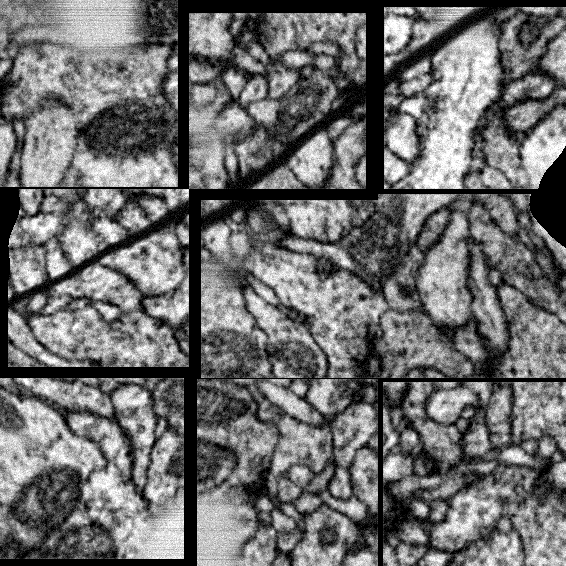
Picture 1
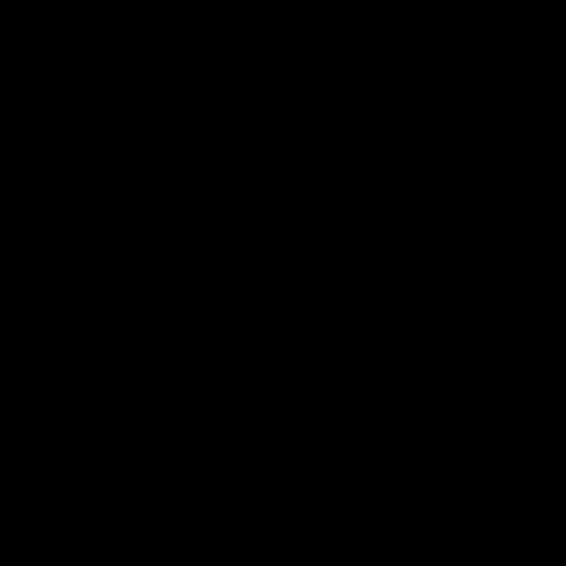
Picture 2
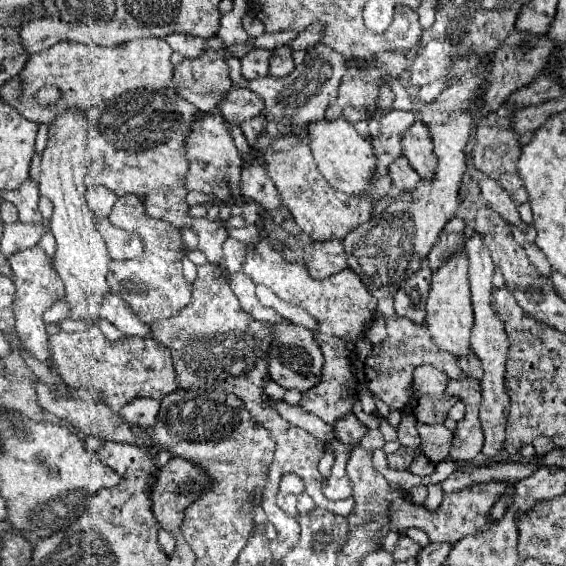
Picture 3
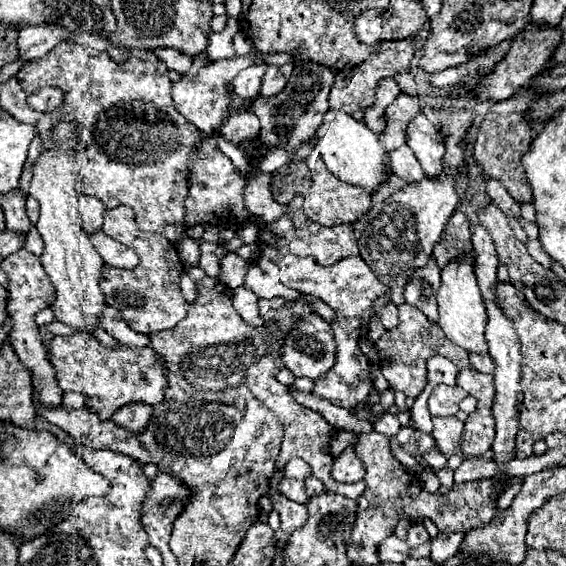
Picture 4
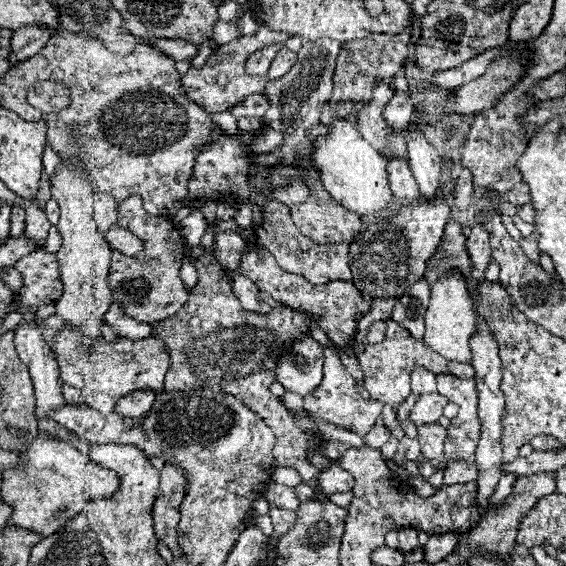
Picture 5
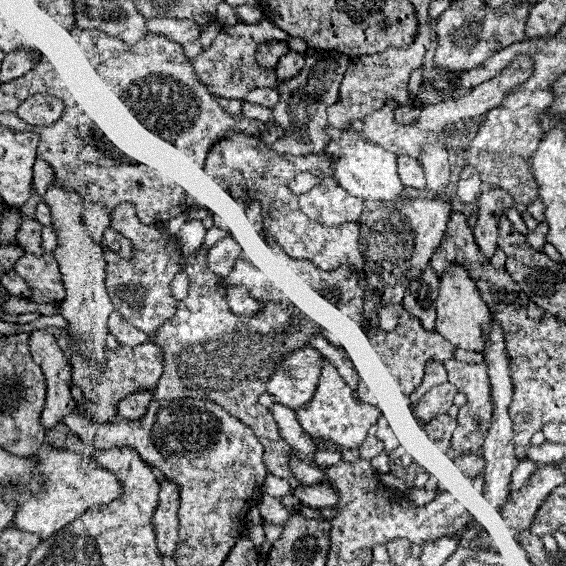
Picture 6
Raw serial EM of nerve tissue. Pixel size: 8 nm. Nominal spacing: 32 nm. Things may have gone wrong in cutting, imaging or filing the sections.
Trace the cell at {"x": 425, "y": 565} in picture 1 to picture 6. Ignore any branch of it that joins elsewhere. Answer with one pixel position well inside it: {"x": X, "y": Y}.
{"x": 434, "y": 555}

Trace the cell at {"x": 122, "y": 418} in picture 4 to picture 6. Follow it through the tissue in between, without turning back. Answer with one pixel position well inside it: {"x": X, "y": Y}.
{"x": 133, "y": 407}

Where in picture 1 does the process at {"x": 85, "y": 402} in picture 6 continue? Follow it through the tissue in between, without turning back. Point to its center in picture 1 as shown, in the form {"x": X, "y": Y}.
{"x": 137, "y": 348}

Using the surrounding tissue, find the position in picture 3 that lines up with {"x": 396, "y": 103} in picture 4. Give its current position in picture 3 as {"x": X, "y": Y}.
{"x": 395, "y": 113}

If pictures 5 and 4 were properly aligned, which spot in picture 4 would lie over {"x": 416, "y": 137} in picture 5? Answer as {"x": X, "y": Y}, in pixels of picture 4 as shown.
{"x": 424, "y": 128}

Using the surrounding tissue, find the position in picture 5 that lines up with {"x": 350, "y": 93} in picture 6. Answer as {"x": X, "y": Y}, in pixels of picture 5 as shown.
{"x": 342, "y": 82}

